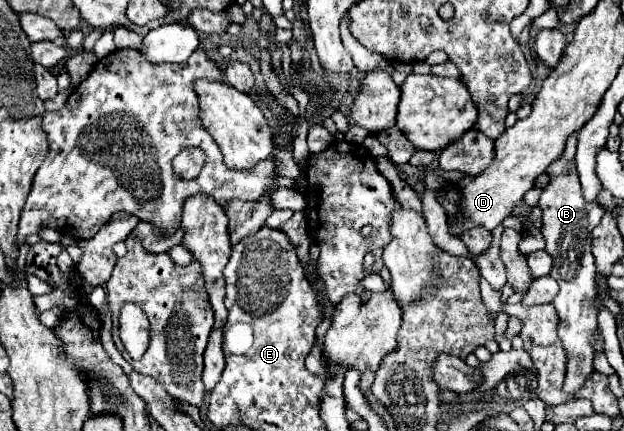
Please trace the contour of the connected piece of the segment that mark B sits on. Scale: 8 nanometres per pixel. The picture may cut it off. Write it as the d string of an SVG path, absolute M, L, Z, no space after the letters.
M561 159L553 161L547 167L549 185L541 193L539 207L543 209L543 227L541 233L547 241L545 251L553 257L551 277L559 283L559 293L553 299L553 305L559 315L559 337L563 341L563 349L567 353L567 373L563 381L563 391L567 395L575 395L593 373L593 347L595 347L595 331L597 331L597 287L595 287L595 259L591 253L589 233L603 217L603 207L597 203L585 203L581 199L581 185L577 183L577 171L573 175L565 175L561 167Z

